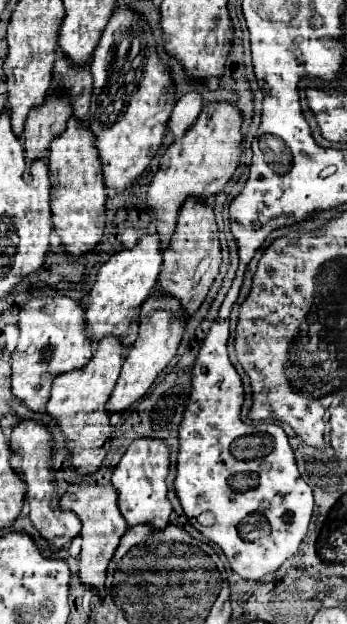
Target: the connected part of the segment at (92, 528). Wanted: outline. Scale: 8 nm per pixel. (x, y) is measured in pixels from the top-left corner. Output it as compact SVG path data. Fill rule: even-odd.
M70 483L68 491L60 499L64 511L74 511L82 521L82 551L80 551L80 581L100 589L106 579L106 567L120 543L120 537L128 529L126 519L120 515L116 503L116 491L112 483L108 485L90 485L90 483Z

